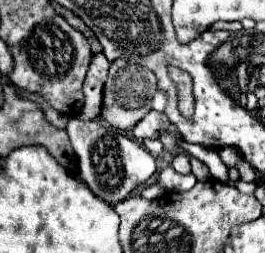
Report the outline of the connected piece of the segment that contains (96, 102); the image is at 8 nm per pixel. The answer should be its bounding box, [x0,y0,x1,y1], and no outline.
[79,54,109,120]

